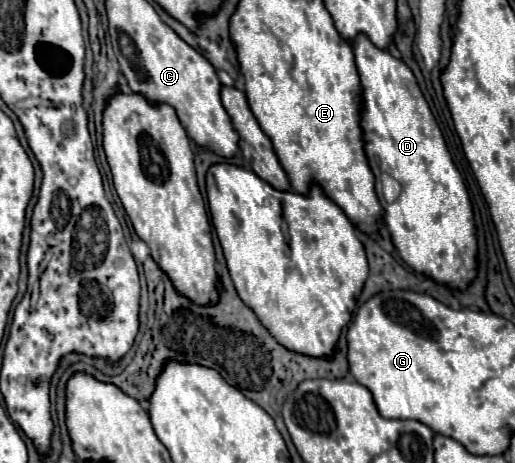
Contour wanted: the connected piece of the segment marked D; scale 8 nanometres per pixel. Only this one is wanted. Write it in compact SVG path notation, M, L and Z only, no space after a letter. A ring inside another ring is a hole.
M358 34L352 40L354 60L360 76L360 128L368 164L376 178L376 192L380 192L380 174L386 172L396 178L402 186L402 192L394 204L382 202L384 208L384 222L390 230L392 242L400 254L400 258L410 264L414 270L434 278L436 282L444 282L452 288L466 288L468 282L476 276L476 236L474 236L474 218L472 218L472 204L462 182L460 172L456 170L446 142L434 116L418 88L418 82L412 70L400 60L394 58L388 50L382 50L372 44L366 34Z

